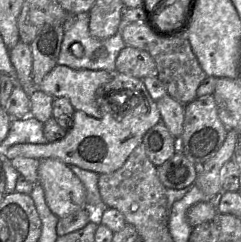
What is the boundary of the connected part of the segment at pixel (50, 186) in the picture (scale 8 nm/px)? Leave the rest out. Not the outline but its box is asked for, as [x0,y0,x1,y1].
[38,159,88,218]

